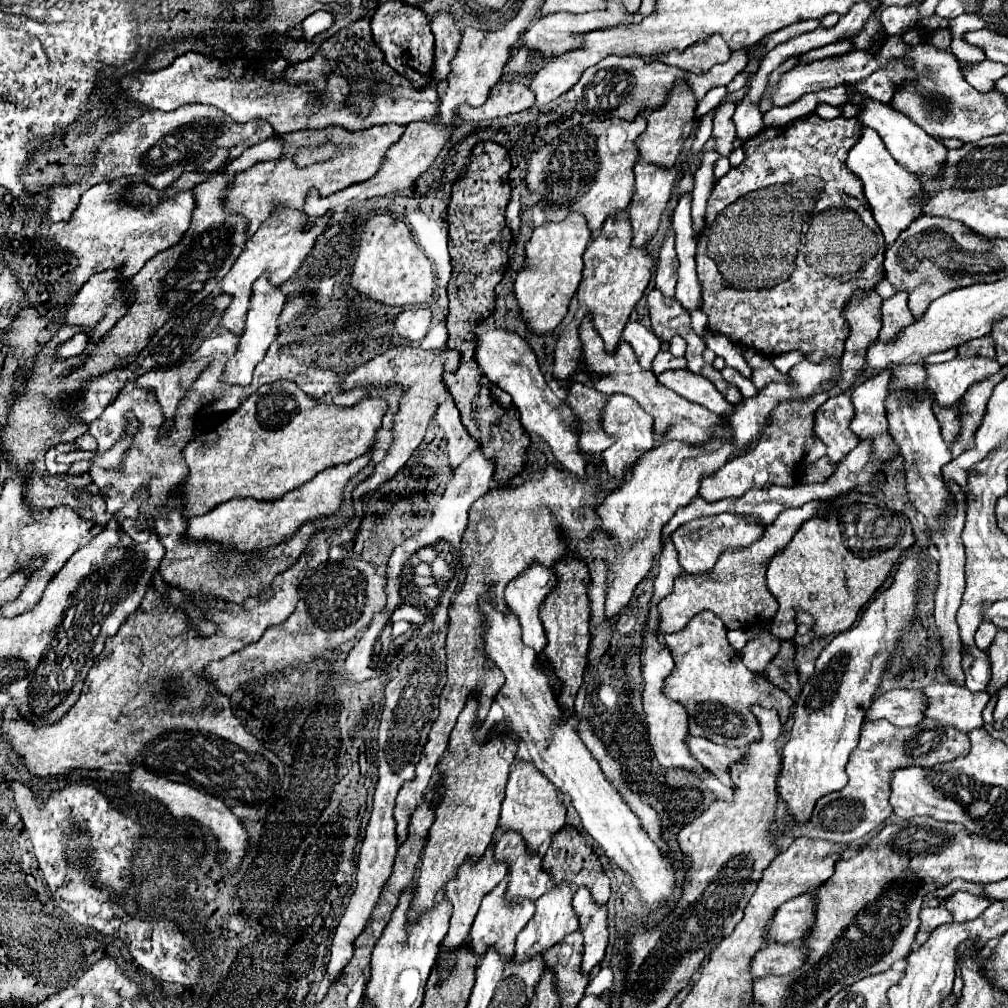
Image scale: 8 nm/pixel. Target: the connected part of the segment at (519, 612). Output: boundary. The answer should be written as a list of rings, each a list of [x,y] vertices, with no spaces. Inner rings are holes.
[[[532,561],[524,573],[506,585],[504,597],[510,611],[518,617],[522,627],[522,639],[534,651],[542,651],[546,645],[546,635],[538,619],[540,605],[554,589],[558,577],[554,567],[546,567],[540,561]]]

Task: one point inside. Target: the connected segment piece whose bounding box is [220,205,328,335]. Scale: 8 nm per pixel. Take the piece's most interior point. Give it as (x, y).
(280, 244)

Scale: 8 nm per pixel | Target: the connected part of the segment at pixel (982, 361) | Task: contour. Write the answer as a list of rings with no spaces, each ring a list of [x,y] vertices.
[[[954,357],[952,361],[938,365],[926,363],[926,385],[936,393],[940,407],[952,407],[964,397],[972,383],[998,373],[998,369],[998,361],[988,357]]]

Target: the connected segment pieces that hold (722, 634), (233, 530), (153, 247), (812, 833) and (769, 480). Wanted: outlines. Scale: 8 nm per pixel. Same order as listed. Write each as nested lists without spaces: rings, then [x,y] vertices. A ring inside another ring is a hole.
[[[712,611],[698,613],[678,633],[666,633],[666,645],[674,657],[674,669],[670,677],[666,677],[662,693],[686,709],[692,735],[706,737],[720,745],[746,749],[750,741],[760,737],[758,721],[748,711],[750,705],[774,707],[782,721],[788,721],[792,709],[788,693],[772,685],[764,675],[744,667],[740,655],[726,639],[726,627]]]
[[[372,447],[354,459],[350,465],[336,465],[322,473],[318,473],[314,479],[306,481],[302,487],[286,493],[278,501],[256,501],[256,499],[230,499],[216,509],[212,509],[206,515],[190,517],[188,529],[184,537],[194,543],[212,543],[220,549],[236,549],[236,551],[262,551],[274,545],[280,545],[282,541],[288,541],[296,535],[296,531],[318,517],[330,517],[340,511],[344,503],[344,489],[348,481],[360,473],[368,461],[372,459]]]
[[[116,179],[112,183],[98,183],[98,185],[90,187],[88,191],[82,193],[80,205],[74,211],[72,219],[66,221],[66,223],[54,223],[50,227],[50,237],[56,243],[56,247],[64,249],[64,253],[72,259],[72,263],[76,263],[66,273],[68,275],[68,295],[74,295],[94,273],[102,273],[106,269],[118,269],[118,279],[130,279],[130,277],[134,277],[150,257],[154,257],[156,253],[172,247],[188,231],[190,213],[194,209],[194,199],[192,199],[190,191],[178,193],[172,199],[162,199],[160,205],[154,209],[154,213],[148,213],[148,211],[142,213],[138,209],[124,207],[120,203],[122,195],[126,191],[126,185],[130,185],[130,179]]]
[[[924,717],[914,727],[892,727],[888,721],[864,723],[858,747],[852,751],[850,761],[846,765],[848,783],[838,793],[830,793],[822,797],[812,813],[808,825],[798,827],[792,825],[788,829],[790,837],[810,837],[824,839],[834,843],[854,843],[878,829],[884,819],[890,817],[892,809],[888,803],[890,797],[890,771],[908,767],[908,765],[936,765],[946,763],[956,757],[962,757],[970,749],[968,735],[934,721],[932,717]]]
[[[820,393],[806,403],[794,401],[776,407],[772,413],[774,425],[764,429],[762,441],[758,441],[758,445],[754,445],[746,455],[728,461],[722,469],[718,469],[718,473],[702,477],[698,495],[704,497],[706,501],[720,501],[726,497],[740,497],[748,489],[766,489],[770,485],[794,487],[796,483],[800,483],[804,469],[826,455],[826,447],[822,445],[822,441],[814,439],[812,433],[812,425],[814,425],[812,415],[826,399],[828,395]]]

